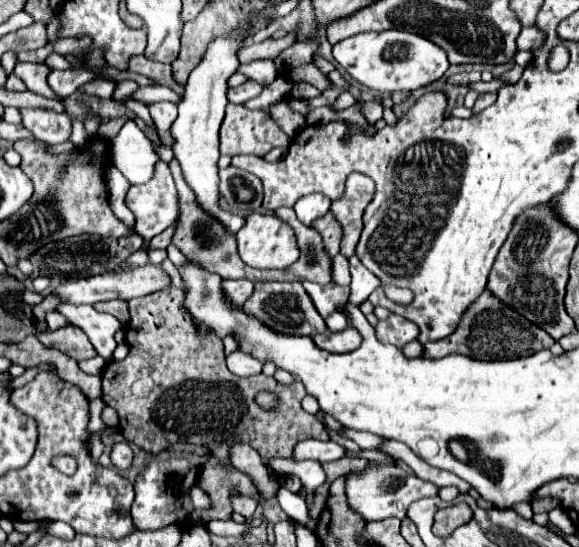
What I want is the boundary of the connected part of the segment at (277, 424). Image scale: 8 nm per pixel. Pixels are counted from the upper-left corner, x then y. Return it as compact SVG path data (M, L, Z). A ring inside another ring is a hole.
M168 258L161 263L161 266L171 277L172 283L167 289L163 289L155 295L147 295L143 299L131 299L129 301L131 319L129 319L127 331L125 331L125 343L129 345L129 355L123 361L111 361L105 367L103 397L101 399L105 401L105 405L111 405L117 409L119 419L121 419L121 423L119 423L121 435L127 441L139 445L141 449L145 449L153 455L167 449L171 443L179 443L179 441L209 445L215 459L211 459L205 465L203 475L201 475L197 485L203 491L207 491L213 505L207 511L195 509L191 515L191 521L193 521L193 525L197 525L197 523L211 521L211 519L229 519L231 517L229 495L231 495L233 485L243 495L251 495L255 499L259 497L251 479L247 475L243 475L241 471L235 471L233 467L227 465L231 443L235 443L235 441L249 443L255 451L259 451L263 461L267 461L271 457L287 457L289 459L293 455L293 447L299 441L311 439L311 437L321 439L321 441L329 441L329 433L327 433L325 425L315 415L309 415L303 411L301 399L307 395L303 383L293 381L289 385L281 385L275 381L275 377L267 377L263 373L253 375L253 377L233 375L225 365L225 351L223 351L221 339L215 339L215 335L199 335L199 325L195 323L195 319L191 319L191 313L185 307L184 283L177 267ZM261 389L271 389L281 397L281 411L279 413L265 413L263 409L257 407L255 395Z

